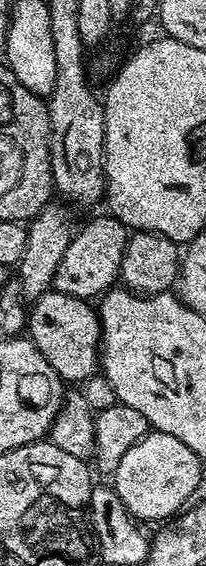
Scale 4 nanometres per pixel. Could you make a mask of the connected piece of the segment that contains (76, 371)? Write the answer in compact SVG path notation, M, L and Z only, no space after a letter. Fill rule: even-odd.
M56 290L44 292L41 297L32 301L28 309L27 336L33 341L39 354L43 354L43 358L47 358L47 362L60 374L62 381L84 382L98 371L101 321L98 309L90 301Z

